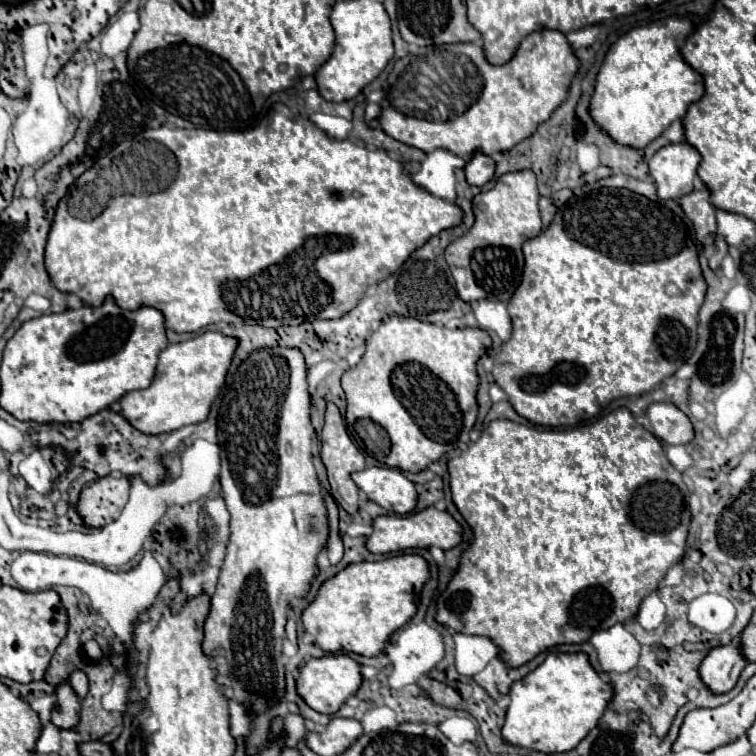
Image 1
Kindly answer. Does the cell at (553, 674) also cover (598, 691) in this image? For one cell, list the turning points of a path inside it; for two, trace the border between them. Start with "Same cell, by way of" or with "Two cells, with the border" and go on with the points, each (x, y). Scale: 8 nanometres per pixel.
Same cell, by way of (576, 686)

